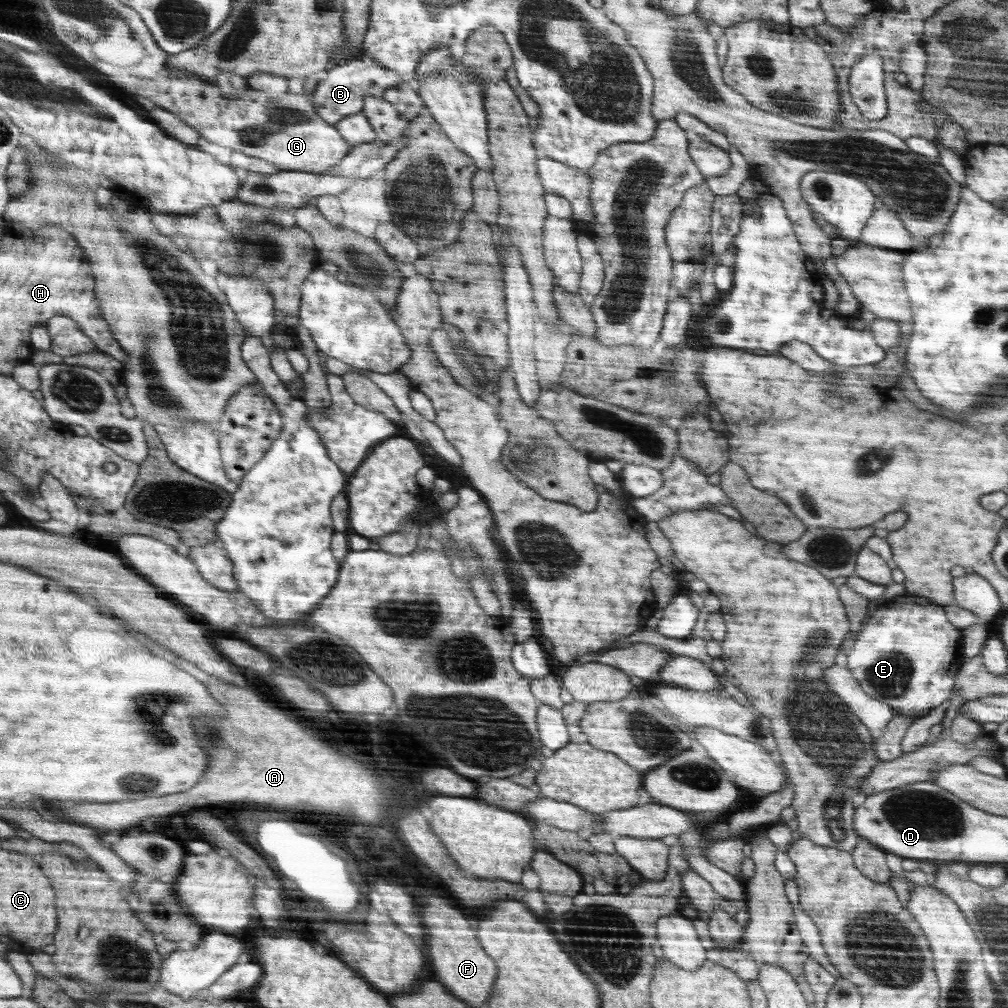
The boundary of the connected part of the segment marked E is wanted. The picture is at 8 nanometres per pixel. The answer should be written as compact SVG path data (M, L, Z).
M903 594L878 606L856 637L846 660L852 676L870 698L887 704L896 714L923 714L950 697L966 658L962 654L961 631L950 622L944 606L926 597Z

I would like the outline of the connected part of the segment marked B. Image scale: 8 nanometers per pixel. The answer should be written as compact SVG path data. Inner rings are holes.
M361 53L357 58L329 70L326 78L318 83L311 102L315 106L317 113L326 122L335 126L344 116L360 112L365 96L380 98L387 88L392 88L403 81L409 82L414 90L419 90L419 80L416 77L406 80L403 74L388 70L378 61Z

